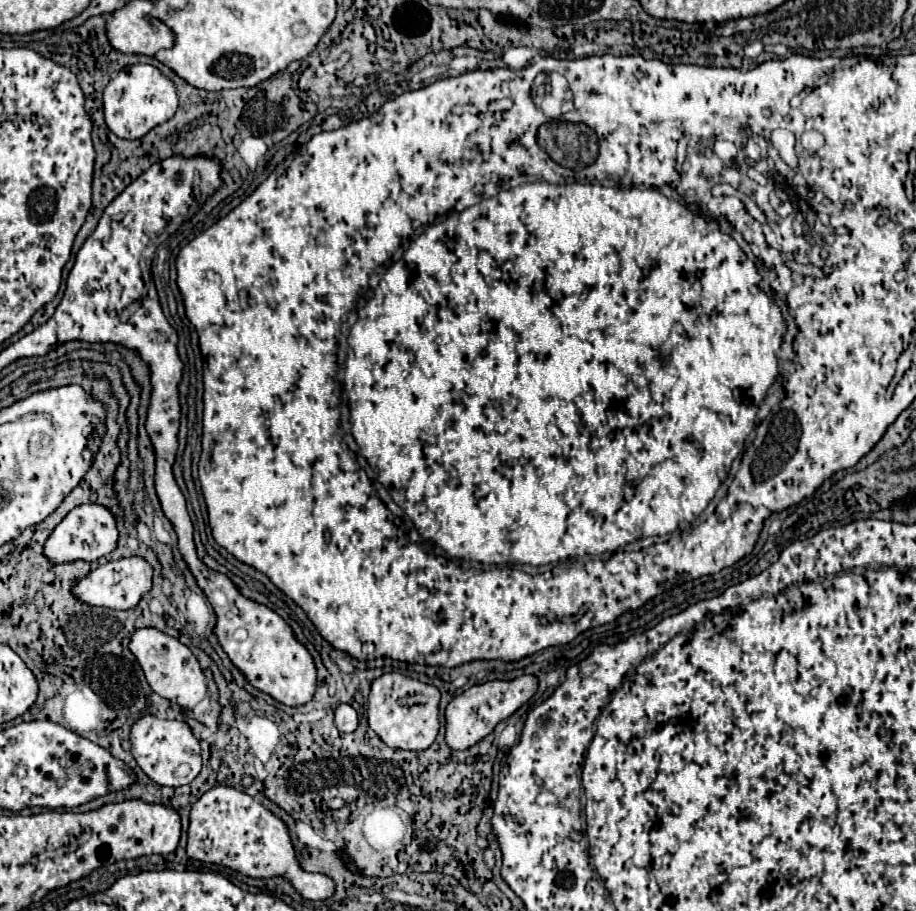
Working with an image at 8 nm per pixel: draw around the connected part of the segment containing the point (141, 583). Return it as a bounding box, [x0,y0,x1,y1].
[74,557,152,609]

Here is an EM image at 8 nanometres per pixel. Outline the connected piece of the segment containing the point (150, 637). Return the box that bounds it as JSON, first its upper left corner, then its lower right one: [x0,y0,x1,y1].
[130,627,208,711]

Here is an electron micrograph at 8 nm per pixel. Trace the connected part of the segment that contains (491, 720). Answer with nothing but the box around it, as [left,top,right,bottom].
[446,675,538,749]

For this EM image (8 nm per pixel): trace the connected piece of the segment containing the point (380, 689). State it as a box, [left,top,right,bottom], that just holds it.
[368,673,438,749]

